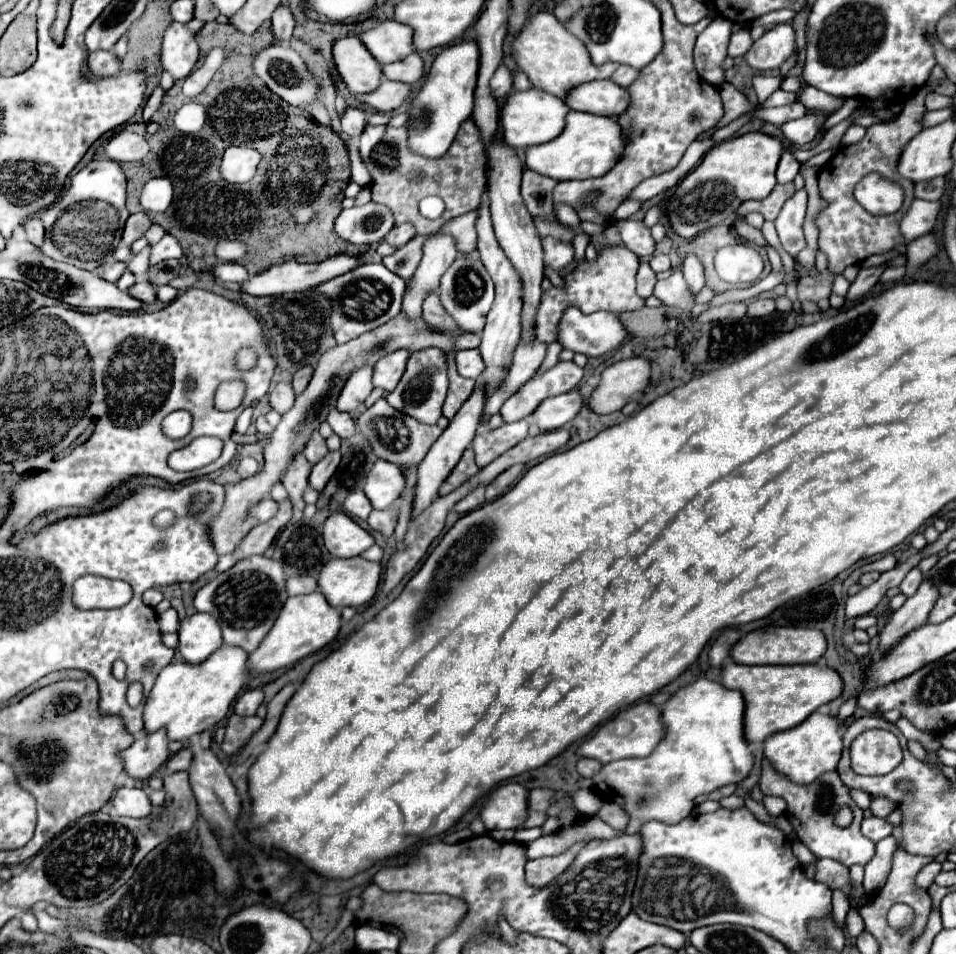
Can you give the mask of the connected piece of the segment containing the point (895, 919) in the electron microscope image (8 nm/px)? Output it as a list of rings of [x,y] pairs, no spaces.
[[[895,903],[889,909],[889,917],[887,919],[889,919],[891,927],[895,927],[897,931],[901,931],[901,929],[905,929],[905,927],[911,925],[911,921],[913,921],[913,909],[909,905],[905,905],[905,903]]]

